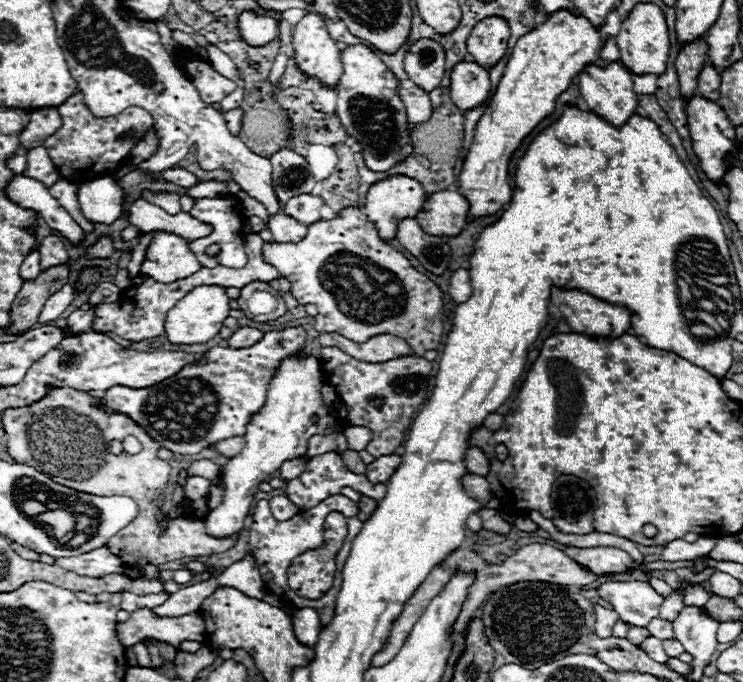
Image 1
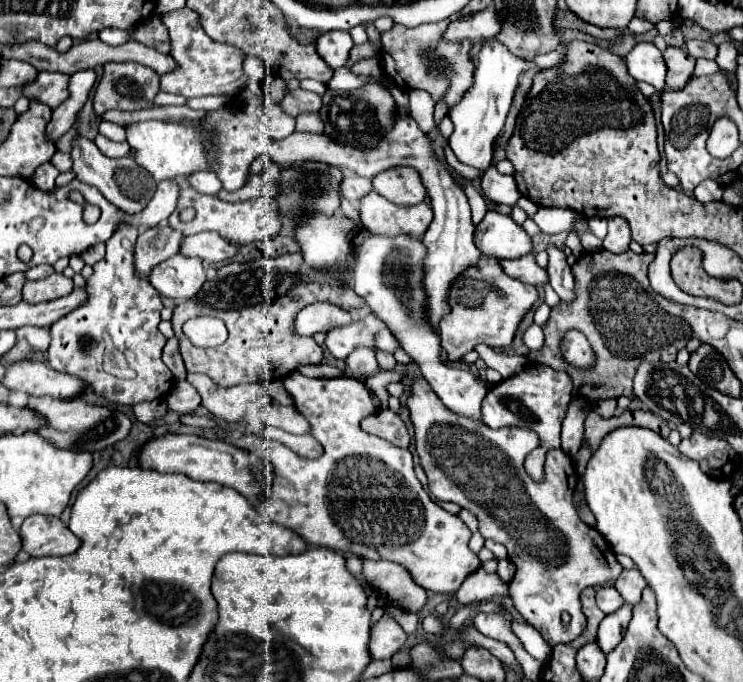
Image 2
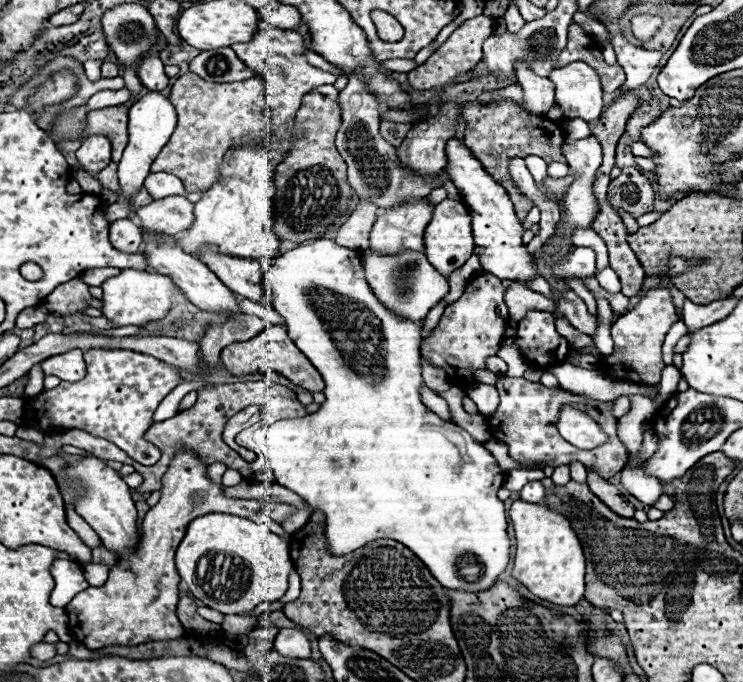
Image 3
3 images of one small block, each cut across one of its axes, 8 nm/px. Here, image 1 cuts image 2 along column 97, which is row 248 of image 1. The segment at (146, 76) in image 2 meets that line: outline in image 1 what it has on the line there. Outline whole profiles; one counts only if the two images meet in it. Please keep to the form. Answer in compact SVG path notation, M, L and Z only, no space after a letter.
M100 238L94 246L90 246L88 250L86 250L86 254L90 256L90 258L106 258L106 256L110 256L112 254L112 240L110 238Z

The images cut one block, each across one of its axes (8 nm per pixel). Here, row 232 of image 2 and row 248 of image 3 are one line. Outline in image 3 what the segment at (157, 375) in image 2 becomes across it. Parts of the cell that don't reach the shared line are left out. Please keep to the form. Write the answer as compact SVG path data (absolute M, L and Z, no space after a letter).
M124 218L110 224L110 242L120 252L138 252L142 236L138 226L132 220Z

